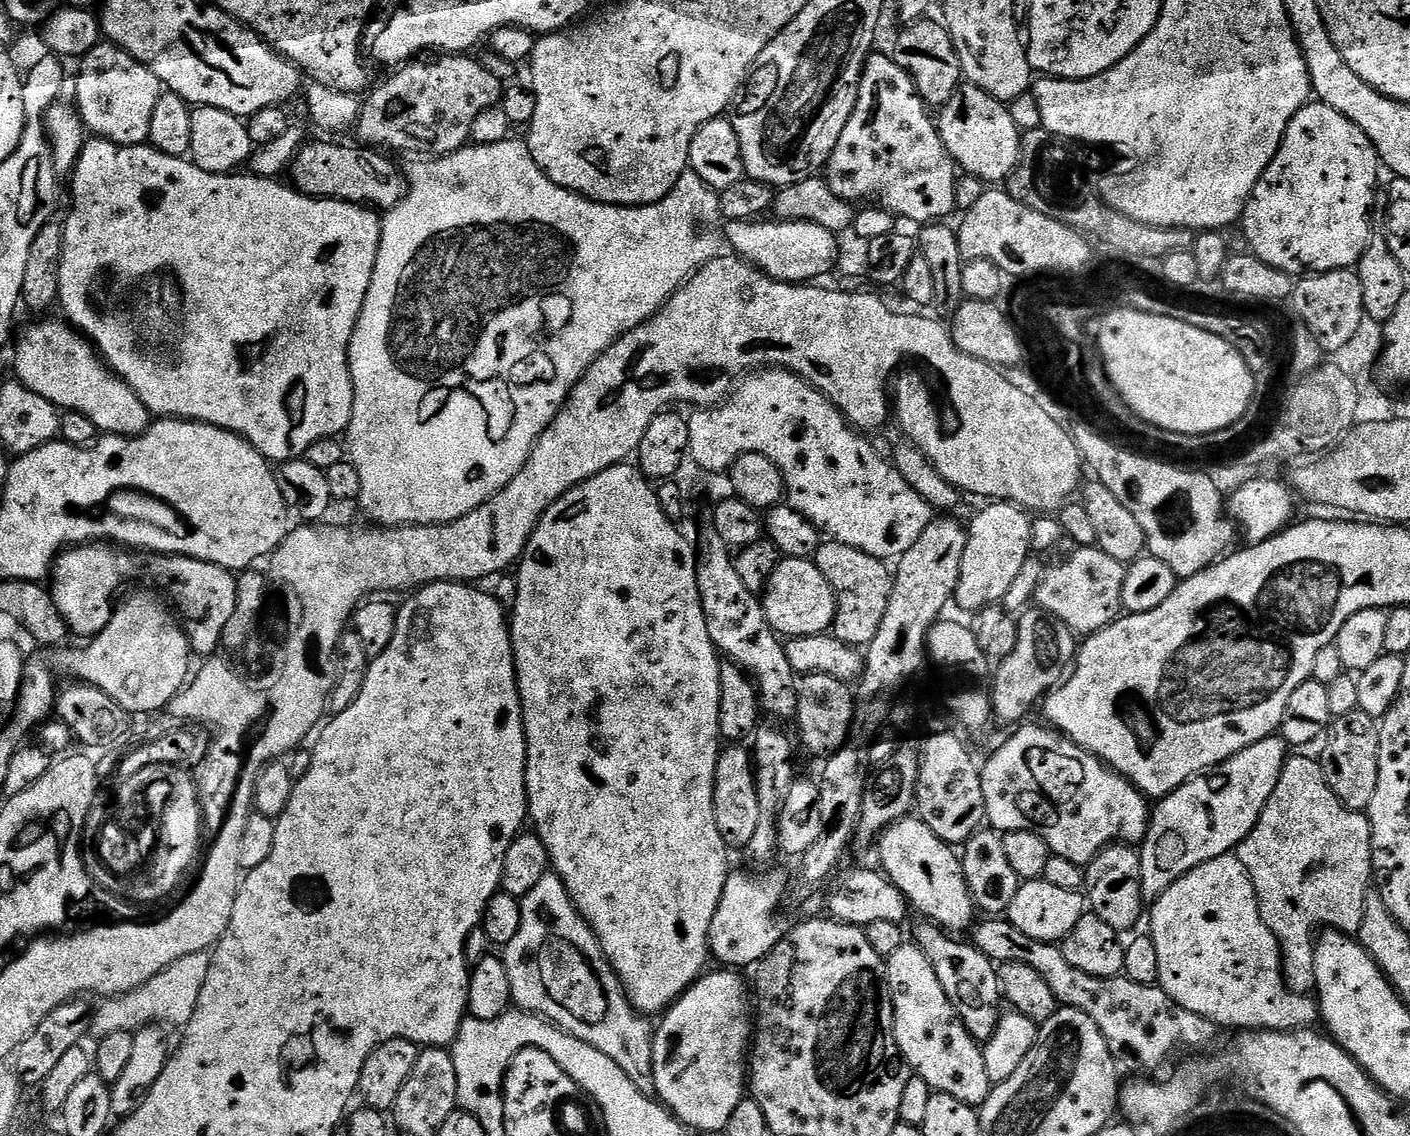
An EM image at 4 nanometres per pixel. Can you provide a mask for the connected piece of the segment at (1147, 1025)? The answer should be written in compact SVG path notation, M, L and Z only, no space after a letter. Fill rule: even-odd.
M988 918L985 921L985 924L977 923L974 928L974 943L978 951L1001 965L1021 964L1038 970L1038 974L1050 982L1050 990L1054 990L1057 1005L1090 1014L1117 1057L1128 1056L1130 1063L1148 1071L1145 1073L1156 1074L1152 1072L1166 1067L1175 1056L1206 1047L1218 1033L1217 1025L1198 1014L1190 1014L1186 1006L1178 1006L1178 1002L1174 1002L1166 990L1155 984L1143 985L1128 979L1124 974L1109 980L1094 978L1086 974L1086 970L1070 966L1064 957L1063 947L1038 942L1022 934L1022 930L1004 918Z

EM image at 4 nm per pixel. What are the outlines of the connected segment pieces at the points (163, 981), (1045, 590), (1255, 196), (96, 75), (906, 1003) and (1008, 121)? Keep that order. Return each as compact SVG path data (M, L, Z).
M208 952L192 954L172 964L165 972L160 972L136 991L128 992L125 996L105 999L101 1003L104 1005L95 1009L90 1029L91 1035L103 1038L113 1036L116 1032L135 1034L149 1026L167 1026L166 1024L186 1026L192 1021L192 1015L198 1006L198 998L206 986L211 965L212 958Z
M1095 546L1079 547L1072 557L1061 559L1059 563L1045 571L1034 599L1045 613L1055 616L1076 634L1102 630L1121 615L1125 565Z
M1309 102L1304 105L1304 109L1298 113L1288 124L1288 129L1284 135L1284 140L1280 144L1278 154L1272 159L1271 166L1264 171L1264 177L1258 182L1258 186L1252 192L1252 198L1248 202L1248 207L1244 209L1242 225L1244 224L1244 236L1248 239L1251 255L1257 256L1262 262L1282 270L1287 276L1293 278L1303 278L1309 274L1319 274L1321 272L1337 272L1343 268L1355 269L1360 260L1364 257L1364 252L1374 239L1372 233L1372 203L1376 200L1376 183L1380 180L1382 165L1380 156L1374 150L1370 138L1350 122L1350 118L1342 118L1338 110L1330 110L1330 106L1319 102Z
M104 42L90 50L87 56L79 61L80 77L76 80L76 101L80 117L84 119L85 129L93 137L112 140L116 144L147 145L149 143L150 120L154 118L154 108L158 106L162 95L162 85L154 73L142 62L138 62L129 52Z
M905 942L898 950L894 950L894 954L886 957L886 963L890 994L894 1002L896 1041L900 1047L900 1055L904 1057L909 1069L919 1079L925 1080L933 1093L950 1094L950 1098L958 1098L958 1102L983 1106L994 1087L986 1074L984 1049L966 1030L950 998L946 998L946 990L942 990L942 982L938 982L938 974L934 974L934 966L930 966L930 958L926 958L924 951L915 942Z
M967 82L939 109L938 127L946 150L952 155L957 169L969 172L980 180L1007 181L1020 163L1021 131L1014 122L1009 105L995 100L989 92Z

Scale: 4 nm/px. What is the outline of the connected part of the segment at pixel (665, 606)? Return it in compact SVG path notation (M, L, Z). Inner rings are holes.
M625 462L600 472L597 476L591 476L585 484L579 484L577 488L571 488L562 498L558 498L544 511L544 517L538 522L538 526L532 531L532 537L528 539L528 545L524 547L524 555L518 561L518 569L515 573L518 586L518 600L516 607L510 612L510 627L512 629L512 649L516 659L516 681L520 691L520 701L524 707L524 729L528 739L528 769L526 770L526 790L528 791L528 814L531 823L536 823L535 835L546 846L548 859L555 875L566 886L570 898L575 902L576 908L582 914L582 918L592 927L592 933L600 939L602 950L606 958L611 962L612 968L620 975L620 981L624 986L624 992L628 995L628 1001L633 1008L641 1014L653 1014L652 1012L667 1013L668 1009L692 987L709 967L710 928L714 922L714 916L720 905L720 899L724 893L724 887L730 875L728 868L728 855L730 849L718 830L718 822L714 816L714 788L716 786L716 767L718 758L722 751L722 737L719 726L720 712L720 672L722 667L722 656L714 646L710 638L710 630L706 626L706 614L702 608L702 598L698 594L698 574L696 573L697 549L679 532L677 521L671 520L663 512L659 504L657 489L653 487L647 476L640 471L639 467Z

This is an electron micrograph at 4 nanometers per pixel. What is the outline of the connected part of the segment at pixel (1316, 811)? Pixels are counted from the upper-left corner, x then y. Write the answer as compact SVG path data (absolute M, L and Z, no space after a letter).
M1289 755L1284 762L1274 794L1266 802L1260 821L1235 849L1234 855L1246 866L1260 903L1260 917L1280 943L1284 981L1291 992L1308 996L1316 987L1316 943L1321 930L1359 933L1367 896L1374 884L1372 874L1372 823L1363 811L1347 808L1328 784L1325 769L1308 756Z

